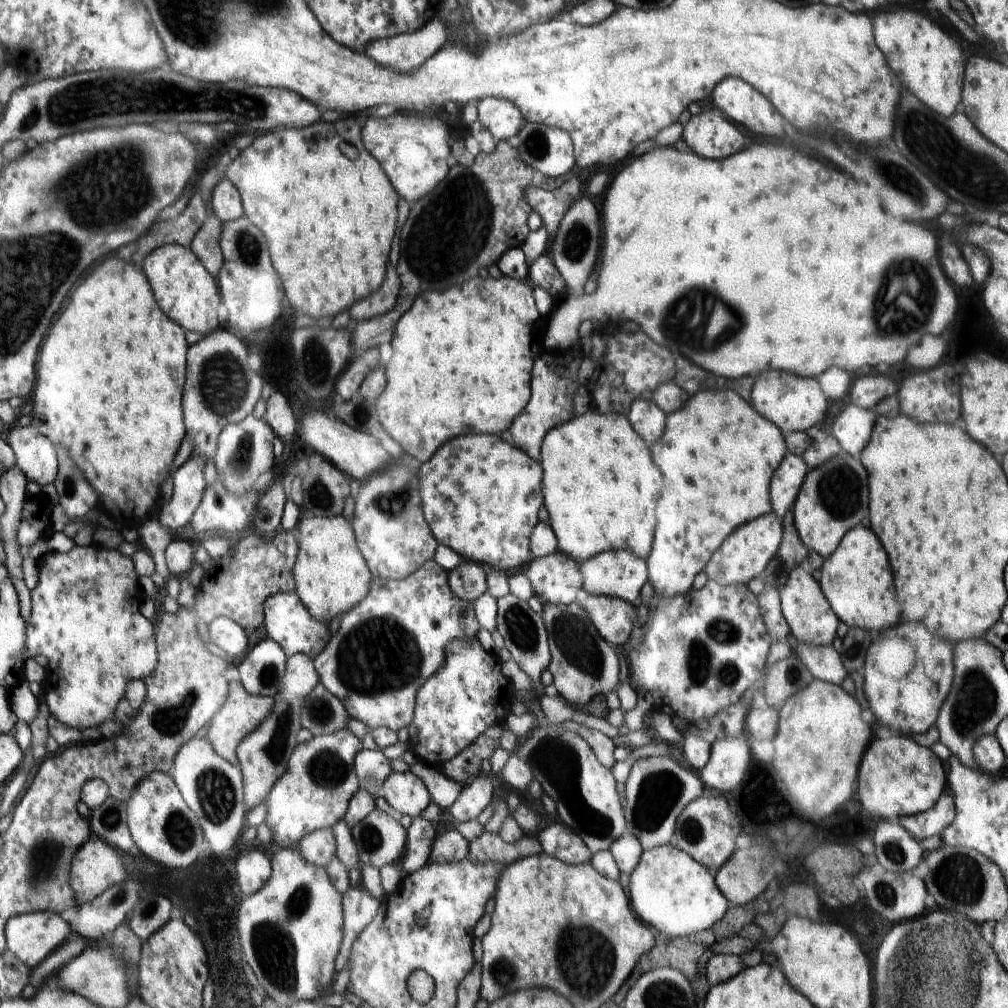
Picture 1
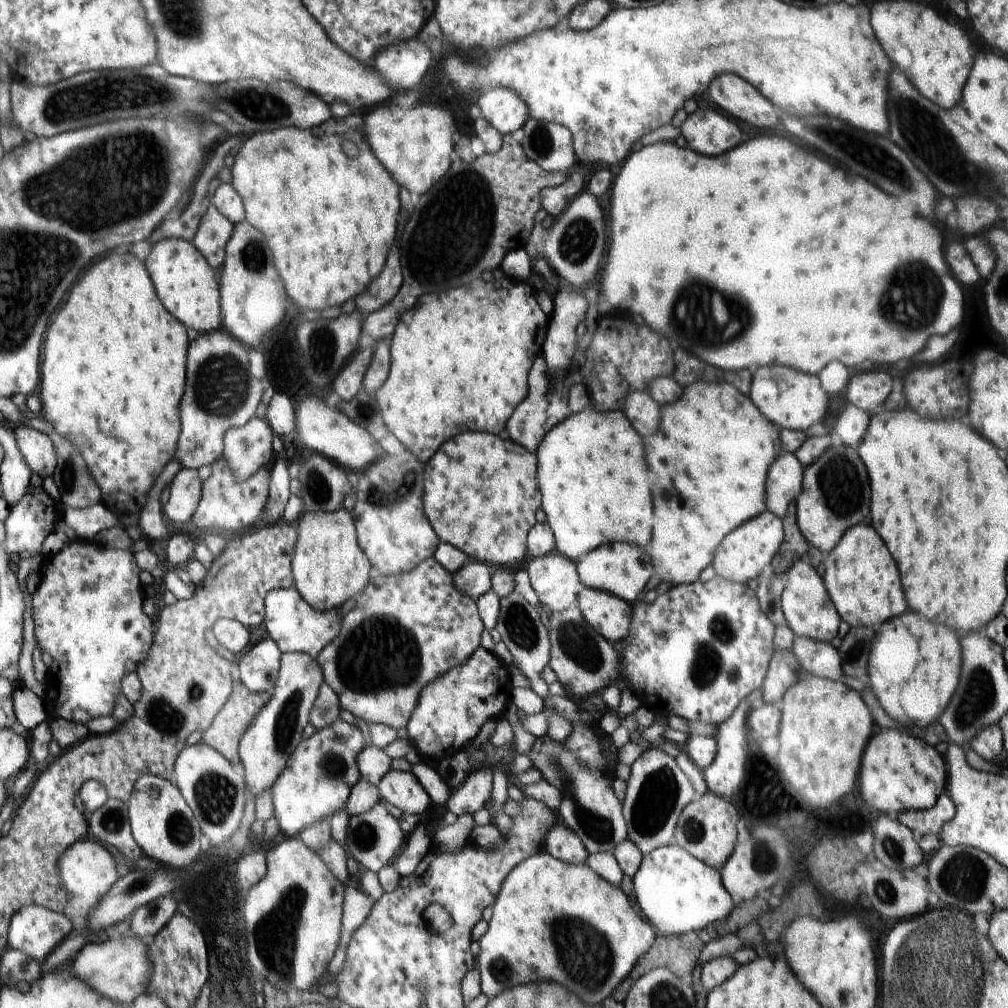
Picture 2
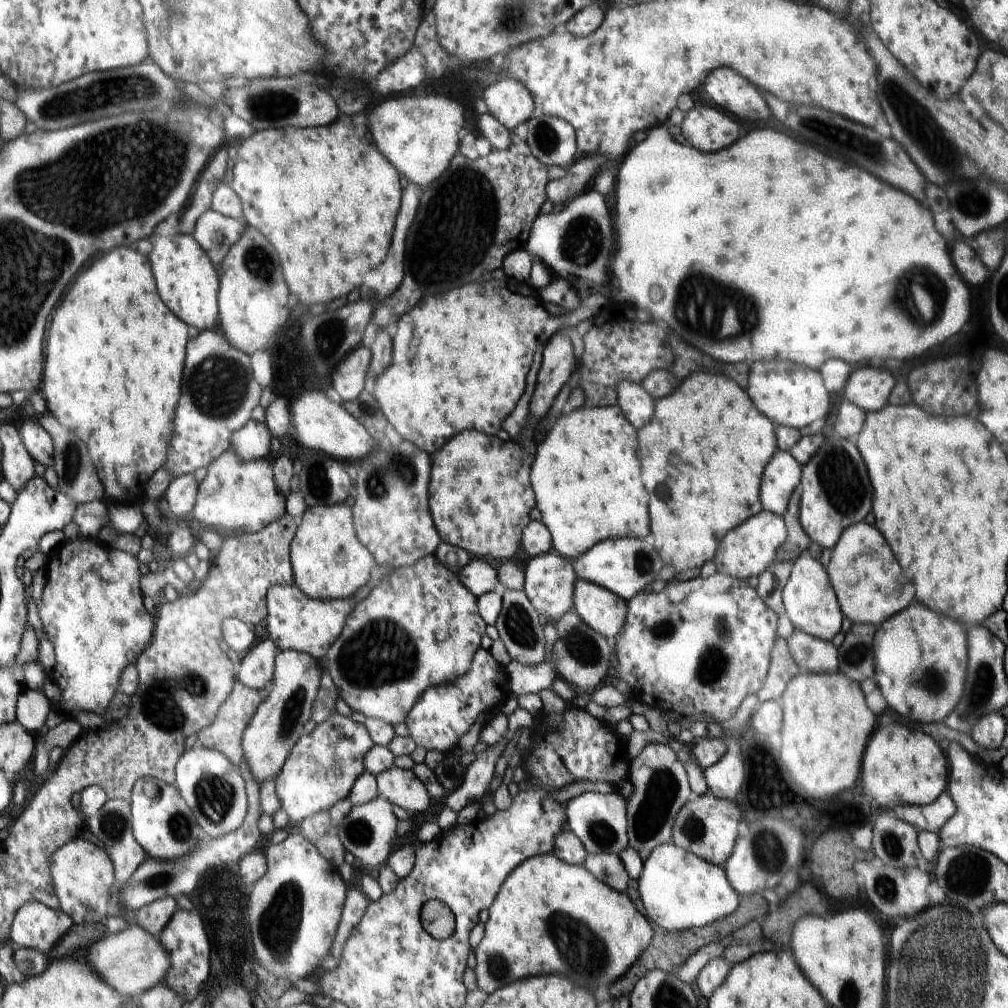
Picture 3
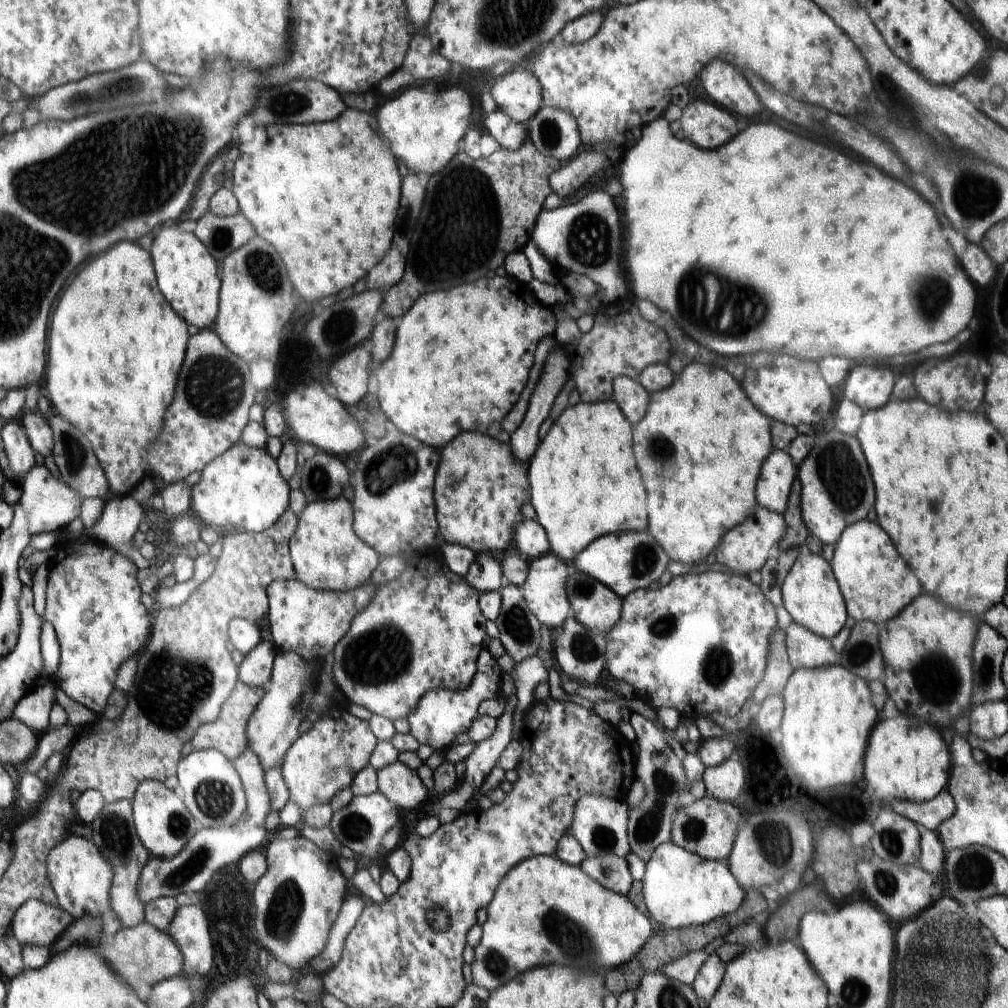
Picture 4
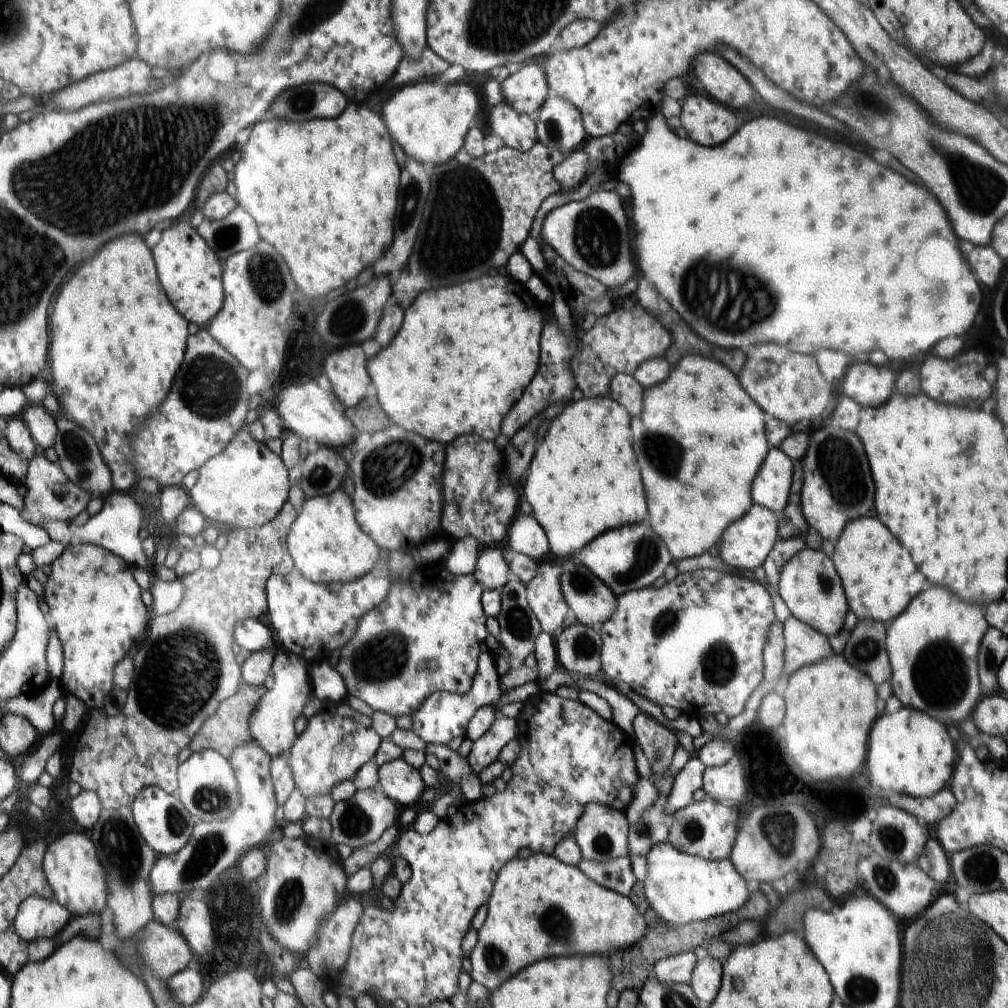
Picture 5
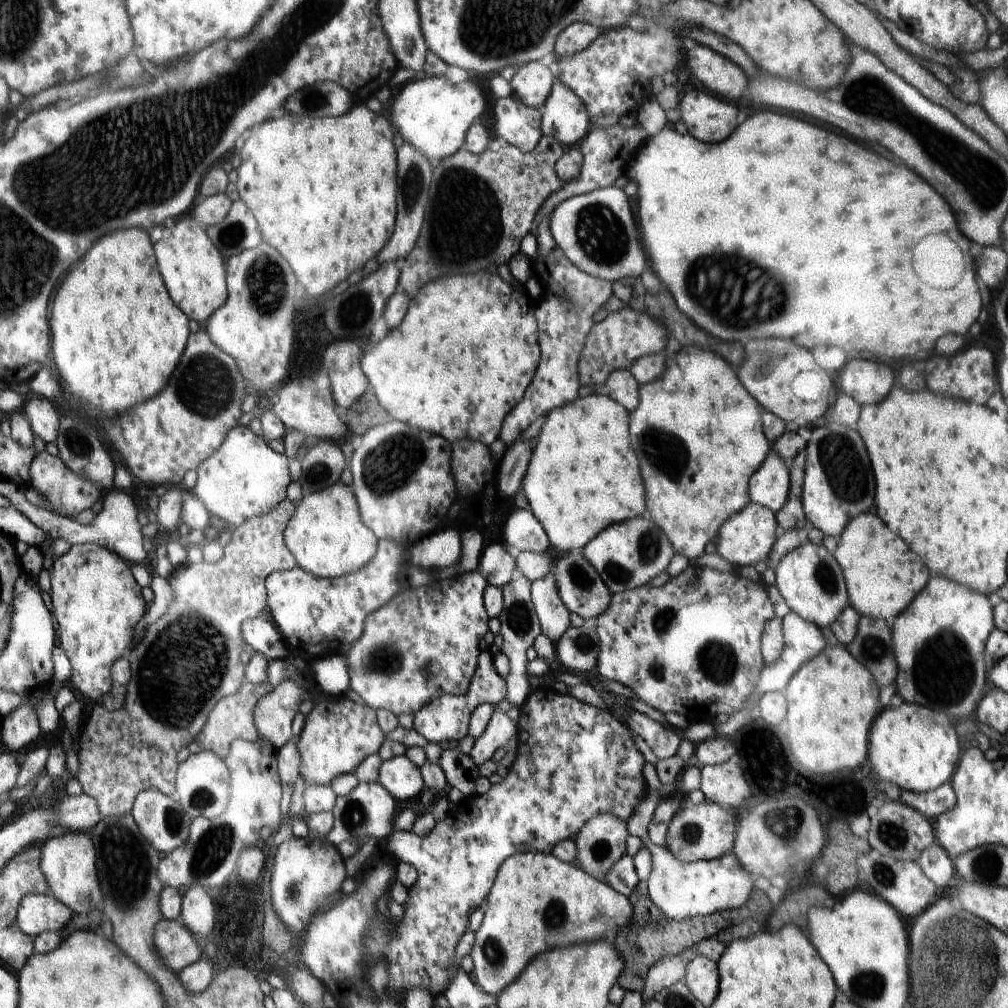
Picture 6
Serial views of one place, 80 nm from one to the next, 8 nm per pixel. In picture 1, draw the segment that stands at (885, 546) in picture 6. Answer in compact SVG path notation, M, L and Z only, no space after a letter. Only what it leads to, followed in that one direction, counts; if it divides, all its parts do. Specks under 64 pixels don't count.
M864 526L856 527L856 532L848 532L848 540L840 544L840 552L824 559L820 584L840 622L848 627L864 628L871 632L886 630L896 626L900 620L900 608L894 598L894 580L888 564L888 556L874 536L872 530Z

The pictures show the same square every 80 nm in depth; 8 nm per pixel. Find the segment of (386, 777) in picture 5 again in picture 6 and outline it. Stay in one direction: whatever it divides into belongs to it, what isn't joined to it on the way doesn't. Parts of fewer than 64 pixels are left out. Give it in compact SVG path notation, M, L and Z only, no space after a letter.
M405 754L383 761L377 782L396 800L410 800L424 788L422 768L412 763Z

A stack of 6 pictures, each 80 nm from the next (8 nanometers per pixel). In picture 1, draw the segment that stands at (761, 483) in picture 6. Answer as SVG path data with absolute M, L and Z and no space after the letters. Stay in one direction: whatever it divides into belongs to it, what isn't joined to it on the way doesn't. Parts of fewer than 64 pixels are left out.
M788 452L788 460L784 460L784 464L780 464L780 472L772 476L771 508L780 519L794 507L809 473L803 458Z

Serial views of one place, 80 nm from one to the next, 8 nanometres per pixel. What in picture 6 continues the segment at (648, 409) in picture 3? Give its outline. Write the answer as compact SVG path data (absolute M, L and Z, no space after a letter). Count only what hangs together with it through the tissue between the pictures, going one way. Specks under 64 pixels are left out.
M629 369L612 372L602 391L623 405L625 409L636 411L640 404L640 384Z

